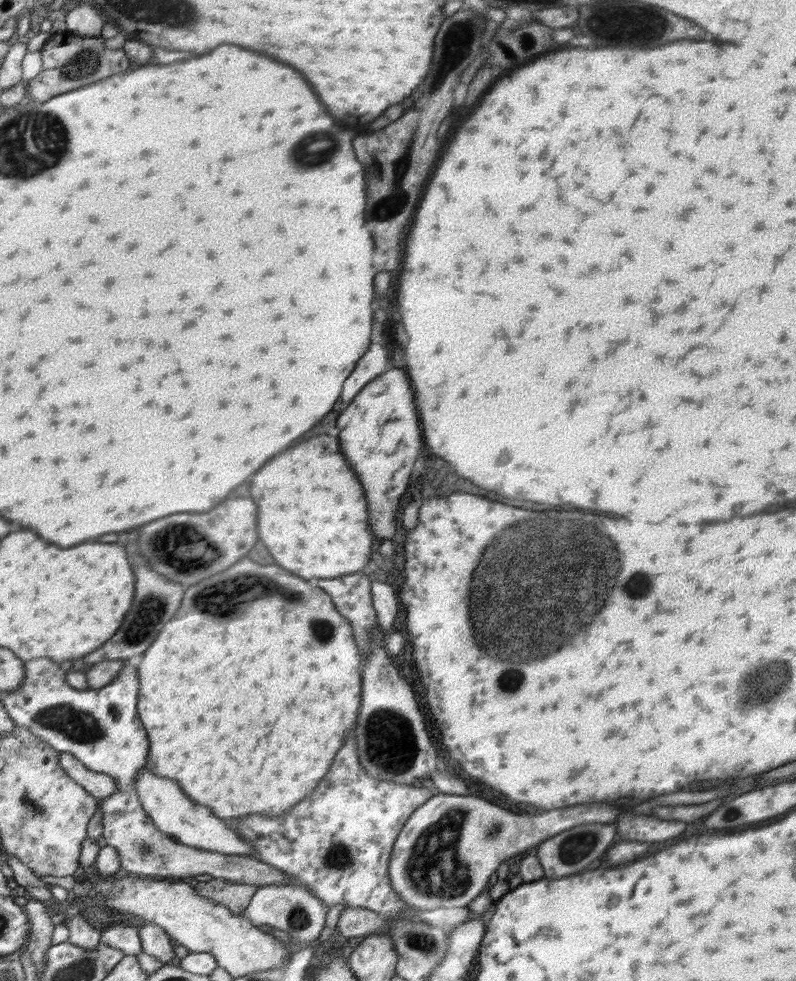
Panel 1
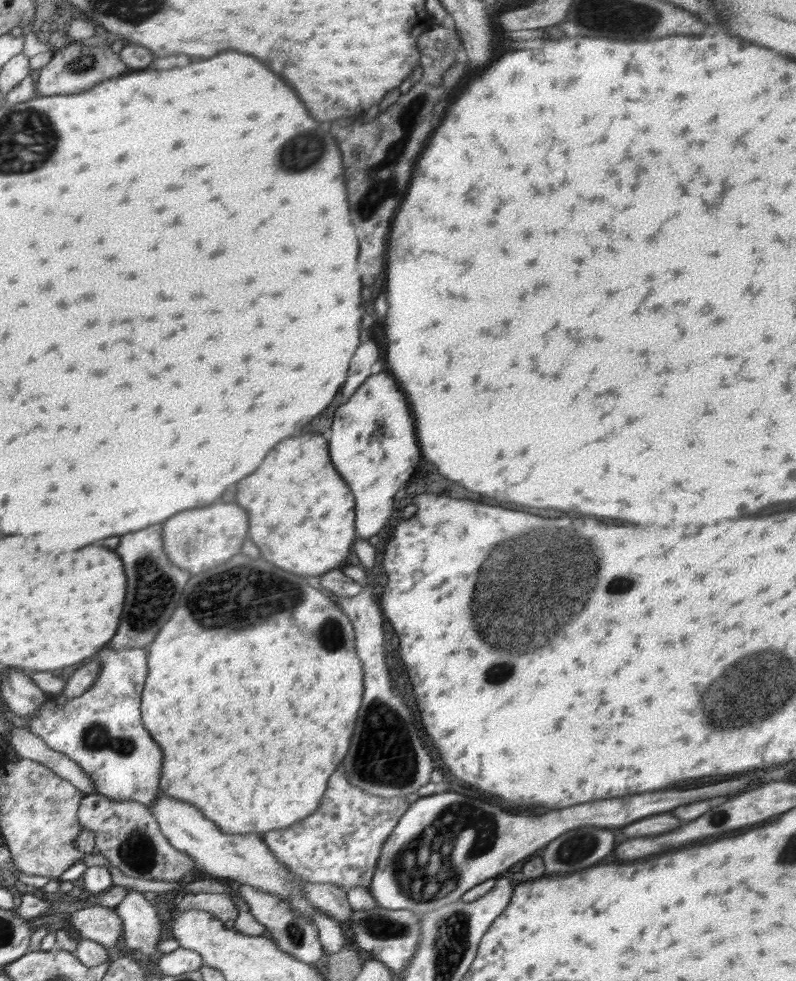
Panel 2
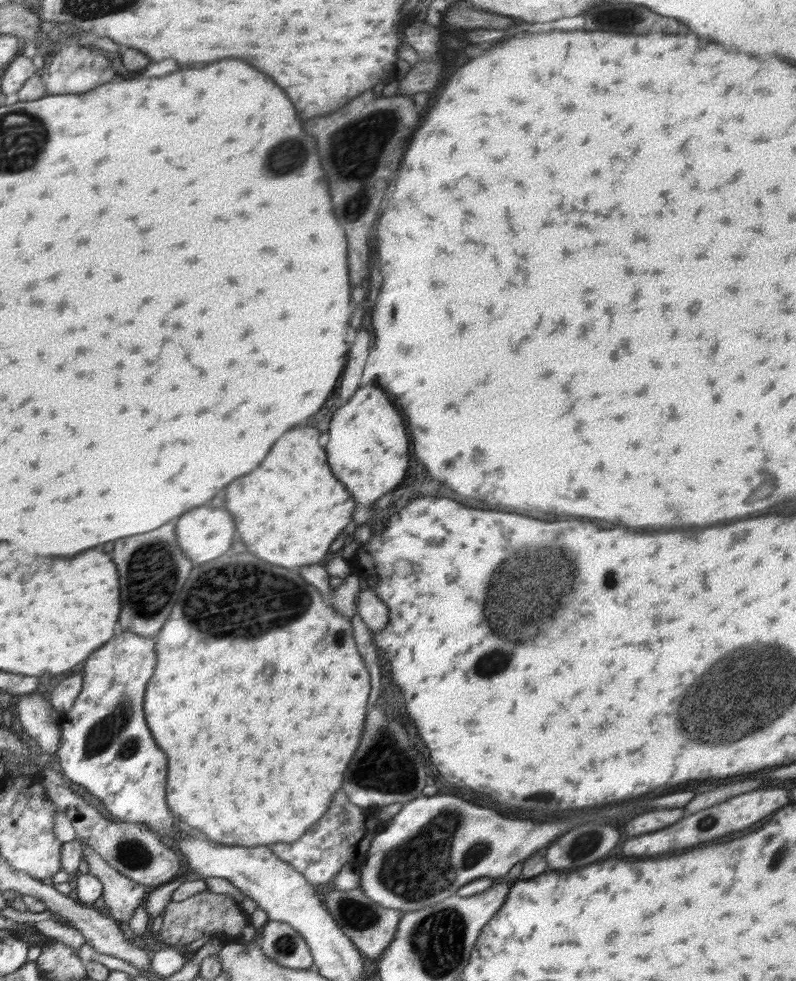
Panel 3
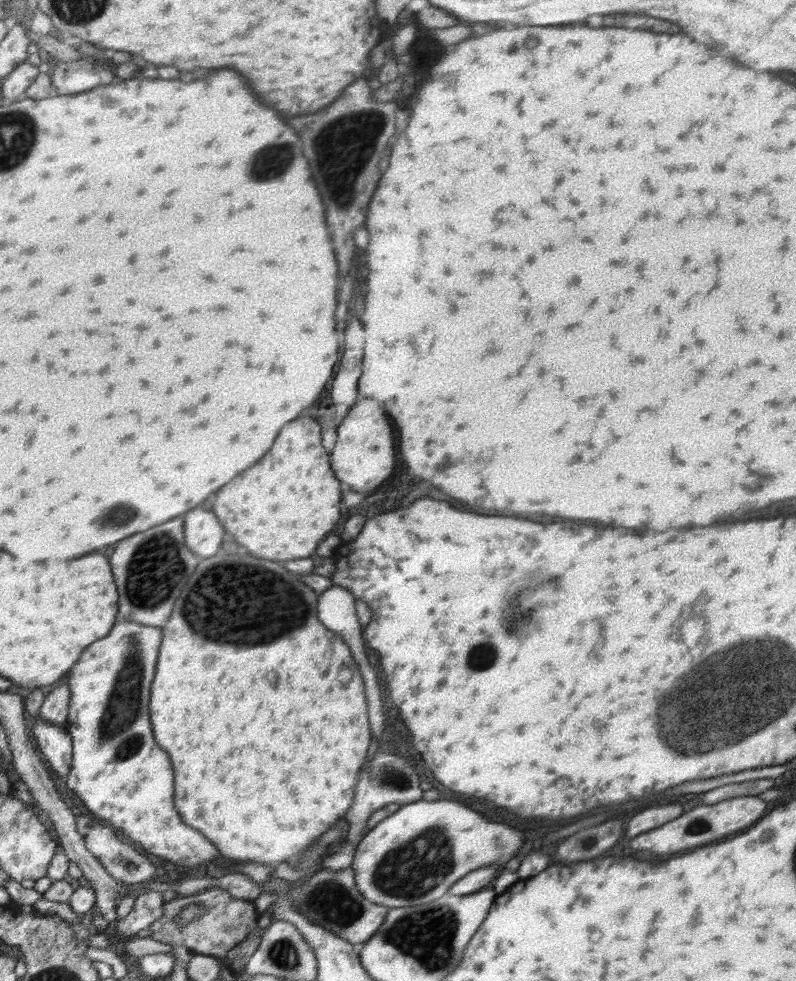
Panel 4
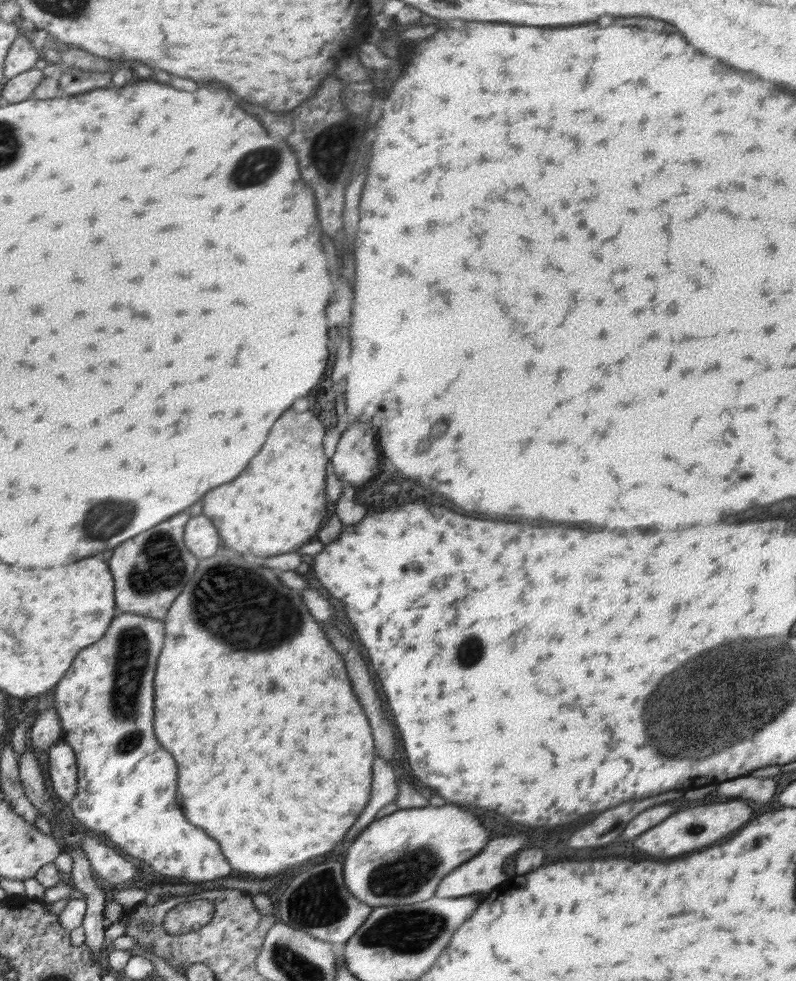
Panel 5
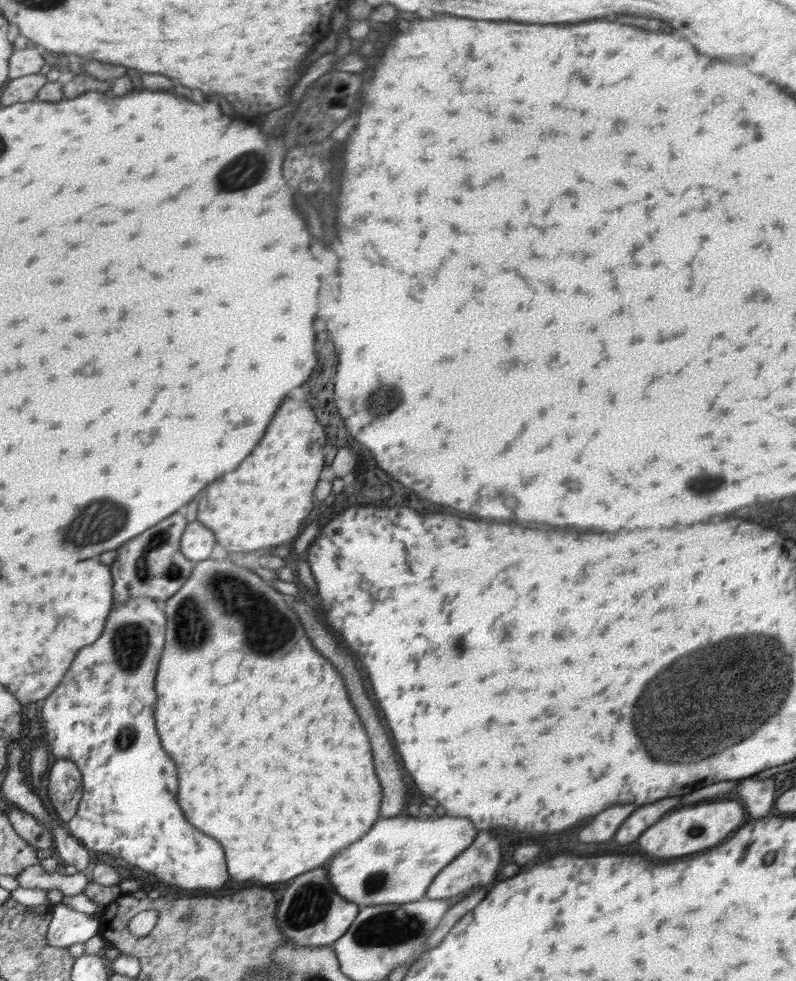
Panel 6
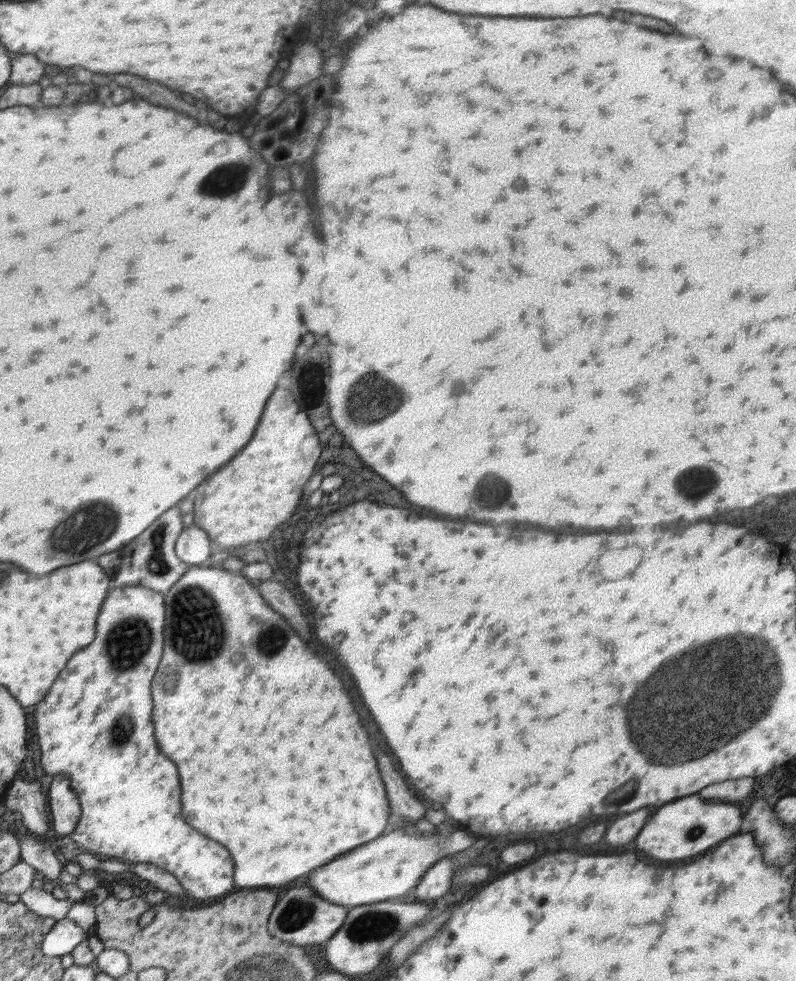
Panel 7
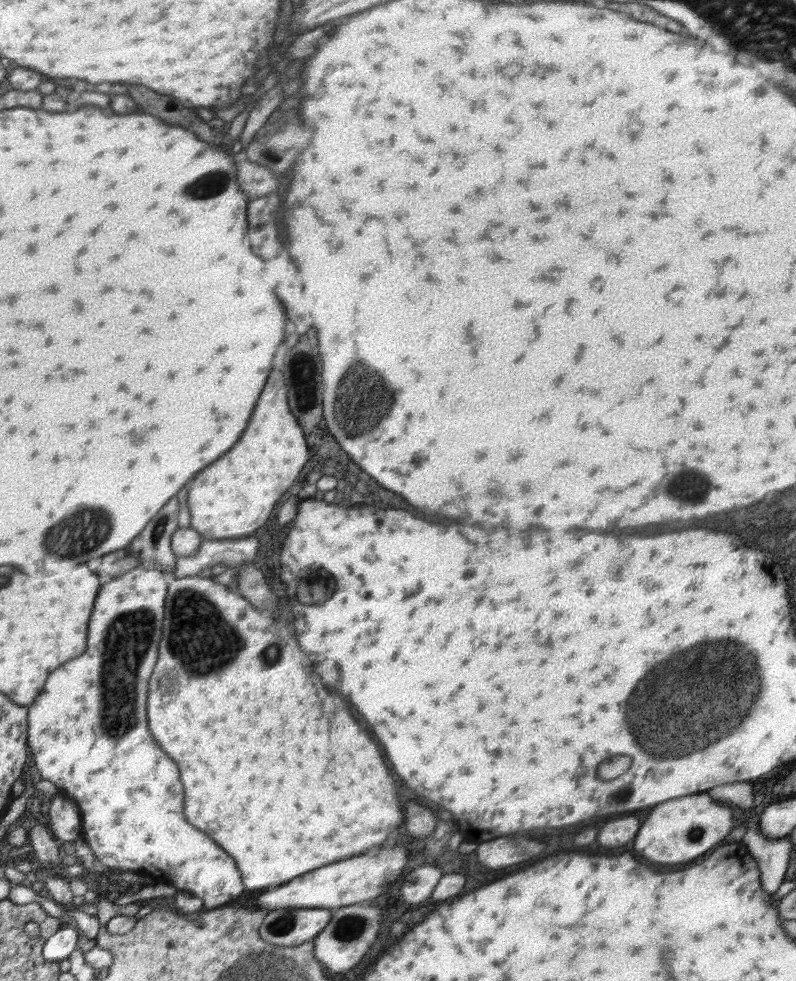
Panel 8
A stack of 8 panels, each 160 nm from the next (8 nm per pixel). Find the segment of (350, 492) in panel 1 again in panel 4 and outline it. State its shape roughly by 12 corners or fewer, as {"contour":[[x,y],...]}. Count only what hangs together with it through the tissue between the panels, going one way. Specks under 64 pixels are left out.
{"contour":[[316,420],[288,422],[211,511],[268,560],[312,556],[342,490]]}

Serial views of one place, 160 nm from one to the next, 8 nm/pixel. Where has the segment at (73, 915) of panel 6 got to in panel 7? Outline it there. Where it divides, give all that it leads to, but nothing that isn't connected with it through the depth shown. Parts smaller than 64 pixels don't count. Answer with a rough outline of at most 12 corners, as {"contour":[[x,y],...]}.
{"contour":[[64,918],[43,941],[44,956],[72,953],[90,929]]}

